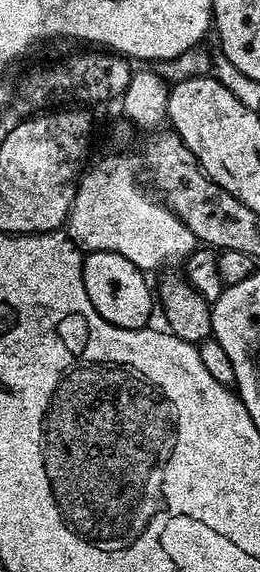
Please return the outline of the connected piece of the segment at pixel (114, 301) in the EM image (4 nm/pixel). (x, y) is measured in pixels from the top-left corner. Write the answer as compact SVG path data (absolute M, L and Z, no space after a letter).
M90 252L83 260L85 293L93 301L93 309L121 329L141 329L148 326L153 307L153 287L147 284L148 276L133 261L125 261L121 253Z

